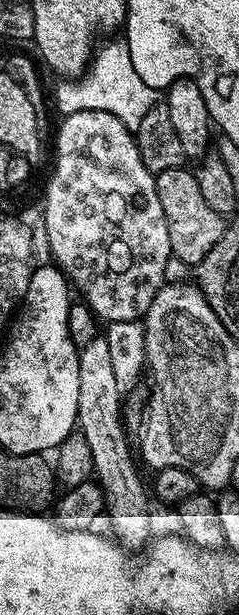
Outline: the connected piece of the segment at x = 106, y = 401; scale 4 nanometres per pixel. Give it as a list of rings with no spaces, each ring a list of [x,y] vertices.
[[[96,336],[87,346],[81,347],[78,367],[80,404],[76,426],[90,449],[93,473],[106,493],[105,513],[108,518],[110,514],[110,522],[114,525],[113,537],[130,548],[145,547],[152,538],[152,510],[150,514],[152,494],[138,475],[139,463],[136,461],[135,451],[134,454],[130,451],[130,442],[126,439],[126,426],[122,423],[124,396],[116,384],[112,369],[110,340],[105,336]]]

